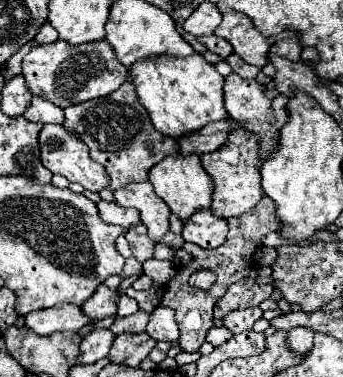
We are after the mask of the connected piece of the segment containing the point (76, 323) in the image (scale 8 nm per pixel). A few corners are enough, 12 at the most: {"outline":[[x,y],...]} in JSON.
{"outline":[[73,304],[25,314],[39,336],[77,332],[89,318]]}

